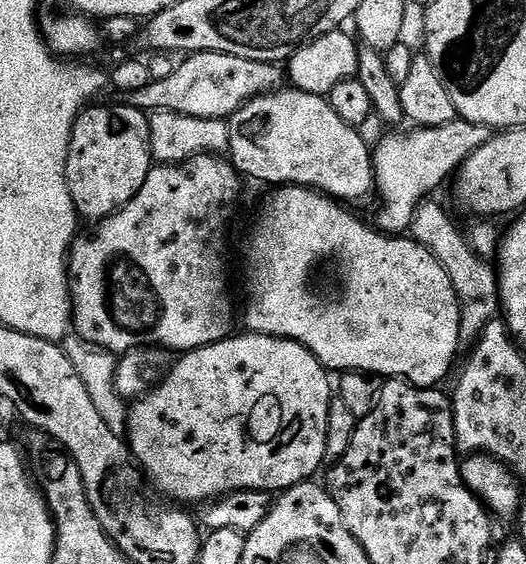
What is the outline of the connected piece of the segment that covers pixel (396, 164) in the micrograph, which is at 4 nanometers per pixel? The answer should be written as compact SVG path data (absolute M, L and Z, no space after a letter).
M461 117L454 118L448 125L439 127L414 127L403 135L387 134L378 147L373 148L374 185L377 198L382 198L382 212L376 220L385 234L401 236L409 232L418 207L446 178L457 172L459 167L492 138L491 128L476 125Z

